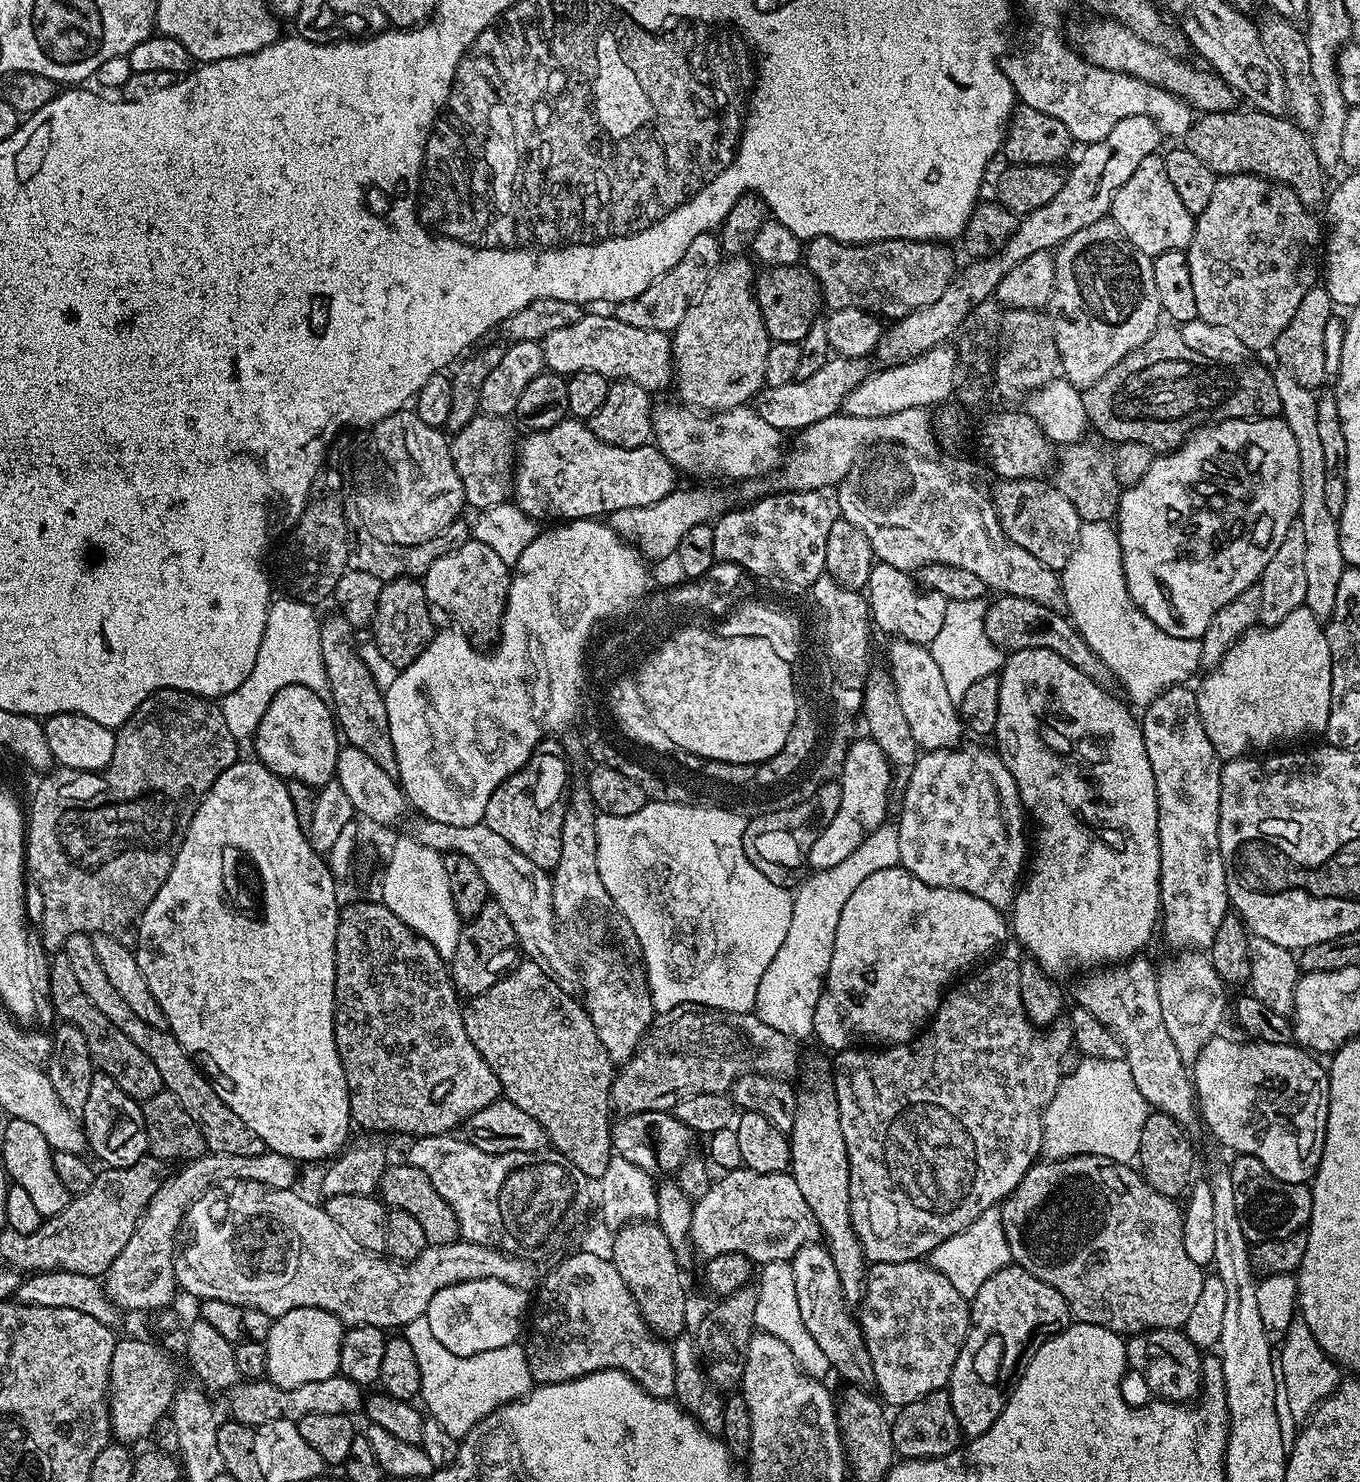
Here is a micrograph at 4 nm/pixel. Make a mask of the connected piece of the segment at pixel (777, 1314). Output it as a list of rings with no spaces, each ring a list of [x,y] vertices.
[[[775,1260],[763,1265],[758,1272],[760,1284],[756,1288],[758,1306],[754,1310],[754,1324],[757,1329],[774,1338],[778,1338],[794,1354],[796,1365],[804,1371],[806,1376],[824,1378],[830,1372],[830,1365],[826,1357],[816,1351],[814,1338],[810,1338],[810,1330],[802,1322],[802,1314],[798,1314],[798,1298],[794,1294],[791,1279],[786,1278],[786,1264],[783,1260]]]

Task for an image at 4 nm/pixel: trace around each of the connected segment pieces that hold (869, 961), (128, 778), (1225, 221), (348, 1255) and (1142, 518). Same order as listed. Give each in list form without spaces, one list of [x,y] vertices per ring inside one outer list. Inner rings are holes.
[[[897,866],[895,868],[874,870],[874,874],[870,874],[870,878],[862,878],[862,882],[858,882],[858,890],[854,890],[854,894],[850,894],[846,906],[842,906],[842,918],[838,918],[838,930],[834,934],[834,954],[830,954],[830,970],[824,978],[824,989],[818,998],[818,1006],[814,1010],[812,1031],[815,1039],[820,1039],[826,1047],[832,1048],[833,1053],[857,1046],[906,1044],[909,1040],[916,1039],[925,1025],[936,1015],[936,1007],[940,1005],[946,986],[951,985],[961,975],[959,972],[963,968],[969,967],[968,969],[971,969],[973,967],[971,964],[979,956],[994,951],[1004,939],[1009,939],[1009,921],[1005,917],[1003,920],[1000,916],[1003,916],[1001,911],[994,906],[990,906],[988,902],[982,902],[980,898],[974,898],[972,894],[966,894],[957,888],[930,886],[926,882],[914,878],[905,868]]]
[[[163,688],[154,693],[148,699],[140,703],[140,708],[134,710],[134,714],[125,724],[121,724],[116,732],[116,745],[112,760],[108,767],[98,772],[78,772],[72,768],[57,767],[49,771],[36,784],[32,792],[32,809],[26,812],[26,872],[31,883],[42,890],[42,918],[38,922],[40,928],[40,940],[51,950],[63,949],[66,938],[70,934],[82,934],[83,932],[98,936],[109,936],[126,945],[133,943],[137,925],[142,914],[150,902],[154,902],[154,894],[162,890],[162,882],[170,874],[174,866],[174,858],[184,841],[184,835],[188,832],[190,822],[198,810],[198,806],[204,801],[205,796],[214,786],[218,774],[236,763],[238,759],[238,741],[234,734],[226,727],[226,718],[222,718],[222,710],[219,703],[205,700],[202,696],[195,696],[189,692],[179,692],[173,688]]]
[[[1250,173],[1220,176],[1214,186],[1214,194],[1211,196],[1208,205],[1206,205],[1206,210],[1202,210],[1196,216],[1194,234],[1186,249],[1190,282],[1194,285],[1194,300],[1198,302],[1199,319],[1210,322],[1214,326],[1226,326],[1226,330],[1234,330],[1234,334],[1238,334],[1238,338],[1242,338],[1245,349],[1271,349],[1276,343],[1278,334],[1282,334],[1282,330],[1286,330],[1290,318],[1294,318],[1294,310],[1298,310],[1298,305],[1301,304],[1302,298],[1306,298],[1309,290],[1317,287],[1318,284],[1318,257],[1322,252],[1322,232],[1320,236],[1320,224],[1316,221],[1315,214],[1316,212],[1305,205],[1300,200],[1299,194],[1292,188],[1282,183],[1275,183],[1266,176]]]
[[[248,1178],[228,1180],[224,1210],[218,1214],[220,1224],[224,1214],[224,1224],[230,1222],[240,1226],[224,1226],[224,1240],[222,1236],[218,1242],[204,1240],[196,1252],[187,1252],[181,1247],[175,1257],[177,1285],[183,1291],[185,1288],[190,1295],[197,1296],[197,1301],[217,1300],[237,1304],[243,1308],[262,1310],[262,1314],[273,1318],[290,1310],[317,1308],[334,1314],[345,1326],[365,1324],[385,1330],[400,1330],[414,1322],[414,1318],[425,1315],[435,1292],[452,1283],[497,1279],[523,1290],[535,1289],[538,1284],[535,1266],[523,1264],[519,1255],[502,1252],[499,1248],[487,1248],[485,1244],[471,1244],[463,1238],[458,1238],[453,1244],[429,1244],[422,1254],[418,1254],[418,1258],[407,1262],[393,1262],[383,1255],[373,1255],[353,1242],[319,1203],[311,1204],[303,1200],[296,1190],[265,1188]]]
[[[1282,418],[1271,420],[1222,420],[1204,425],[1191,433],[1192,437],[1181,448],[1168,452],[1165,456],[1157,455],[1153,459],[1150,470],[1138,478],[1134,485],[1125,487],[1120,493],[1120,508],[1114,517],[1115,527],[1120,534],[1122,550],[1122,566],[1126,574],[1126,586],[1130,590],[1130,598],[1166,634],[1174,634],[1174,638],[1190,638],[1199,640],[1206,634],[1206,626],[1210,626],[1210,618],[1226,606],[1226,602],[1234,602],[1238,594],[1253,587],[1259,581],[1262,570],[1266,570],[1266,562],[1274,558],[1278,546],[1282,546],[1282,538],[1286,538],[1286,530],[1290,530],[1293,520],[1300,514],[1300,475],[1298,474],[1298,446],[1294,442],[1294,434],[1290,434],[1290,426]]]

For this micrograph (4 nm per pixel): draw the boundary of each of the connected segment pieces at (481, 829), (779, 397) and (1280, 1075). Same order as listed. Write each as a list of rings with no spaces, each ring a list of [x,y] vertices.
[[[420,818],[414,835],[418,842],[422,842],[422,846],[430,846],[430,850],[435,852],[466,854],[466,858],[470,858],[470,862],[478,866],[486,881],[489,897],[495,904],[502,906],[506,918],[510,918],[519,951],[527,959],[542,966],[553,980],[560,983],[562,990],[571,993],[577,991],[578,973],[569,953],[562,947],[562,933],[552,905],[552,878],[545,869],[534,866],[534,862],[530,862],[526,854],[518,854],[518,850],[514,850],[514,846],[510,846],[510,842],[502,838],[502,834],[490,830],[490,826],[482,822],[474,826],[458,826],[456,823],[447,824]]]
[[[839,354],[833,355],[826,362],[826,366],[822,366],[822,370],[817,370],[815,374],[810,374],[810,378],[797,378],[786,382],[786,386],[761,388],[754,397],[755,410],[762,419],[770,422],[770,426],[774,426],[782,434],[797,433],[822,418],[835,416],[841,409],[844,396],[866,375],[865,369],[860,369],[856,364],[859,363],[855,359]]]
[[[1217,1034],[1202,1046],[1196,1063],[1191,1065],[1190,1077],[1195,1085],[1202,1118],[1220,1144],[1233,1148],[1233,1153],[1253,1156],[1282,1182],[1308,1184],[1313,1179],[1322,1158],[1328,1117],[1328,1074],[1315,1055],[1295,1043],[1288,1045],[1263,1044],[1231,1040]]]

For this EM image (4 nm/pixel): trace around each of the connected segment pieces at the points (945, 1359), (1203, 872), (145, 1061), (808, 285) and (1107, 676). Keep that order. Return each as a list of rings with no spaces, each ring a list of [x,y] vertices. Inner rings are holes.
[[[920,1260],[872,1264],[866,1272],[864,1296],[859,1302],[858,1311],[860,1332],[864,1336],[864,1345],[870,1354],[876,1379],[874,1388],[885,1405],[893,1404],[893,1409],[899,1410],[910,1402],[918,1402],[918,1398],[926,1394],[947,1389],[954,1362],[958,1362],[962,1342],[968,1333],[970,1304],[937,1268]]]
[[[1169,686],[1158,694],[1143,709],[1142,727],[1144,729],[1144,741],[1146,742],[1146,754],[1150,758],[1150,770],[1154,770],[1154,786],[1158,798],[1158,850],[1160,851],[1160,911],[1162,913],[1162,928],[1165,928],[1176,940],[1181,940],[1184,946],[1192,950],[1211,949],[1214,942],[1214,934],[1218,934],[1218,926],[1222,926],[1222,918],[1229,915],[1230,901],[1228,887],[1226,886],[1226,870],[1220,853],[1218,842],[1218,818],[1220,817],[1220,770],[1222,758],[1214,750],[1210,738],[1206,738],[1206,730],[1202,726],[1202,718],[1198,714],[1198,702],[1196,692],[1188,689],[1188,686]]]
[[[60,950],[53,956],[56,957],[48,968],[48,996],[52,999],[52,1008],[60,1015],[59,1019],[63,1023],[73,1024],[78,1026],[78,1030],[82,1030],[86,1046],[90,1048],[93,1065],[114,1078],[114,1082],[118,1082],[118,1086],[122,1086],[122,1090],[126,1090],[126,1094],[130,1094],[137,1102],[149,1100],[165,1091],[158,1066],[154,1066],[154,1062],[150,1062],[150,1058],[146,1058],[146,1054],[142,1054],[142,1050],[138,1050],[138,1046],[134,1046],[134,1042],[130,1042],[130,1038],[126,1038],[122,1030],[114,1027],[106,1014],[102,1014],[102,1010],[98,1010],[98,1006],[90,1002],[90,998],[86,998],[86,990],[82,990],[82,985],[74,975],[68,953]]]
[[[800,264],[773,268],[767,274],[769,276],[765,280],[755,281],[754,291],[769,341],[799,344],[802,338],[806,338],[812,323],[821,315],[822,297],[819,283],[808,269]]]
[[[997,595],[995,599],[996,601],[987,605],[984,624],[986,634],[997,648],[1044,648],[1070,662],[1070,666],[1074,666],[1076,670],[1082,670],[1082,674],[1086,674],[1086,678],[1090,678],[1095,684],[1108,686],[1113,683],[1114,677],[1106,662],[1102,662],[1102,658],[1098,658],[1098,654],[1094,654],[1094,650],[1086,646],[1082,634],[1063,611],[1047,608],[1026,598]]]

